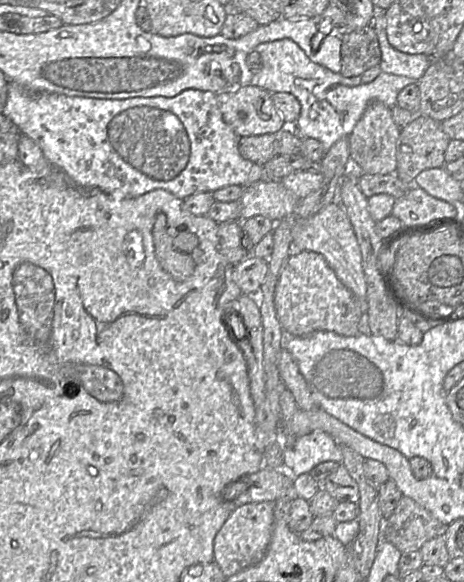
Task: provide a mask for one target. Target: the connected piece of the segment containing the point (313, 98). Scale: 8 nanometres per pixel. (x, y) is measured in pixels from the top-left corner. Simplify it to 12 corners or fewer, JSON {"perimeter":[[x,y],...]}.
{"perimeter":[[290,39],[261,43],[250,84],[301,105],[295,134],[325,151],[371,102],[392,108],[417,83],[363,84],[312,62]]}

